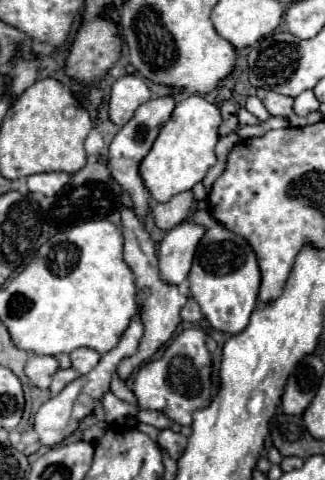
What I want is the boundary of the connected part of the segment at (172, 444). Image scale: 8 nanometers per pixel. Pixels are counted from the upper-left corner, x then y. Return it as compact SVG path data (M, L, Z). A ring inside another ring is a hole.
M167 428L167 430L161 430L161 434L159 434L159 444L161 444L163 448L167 448L167 452L171 454L173 460L177 460L177 458L183 454L185 446L187 446L187 438L185 438L183 434L173 432L171 428Z

